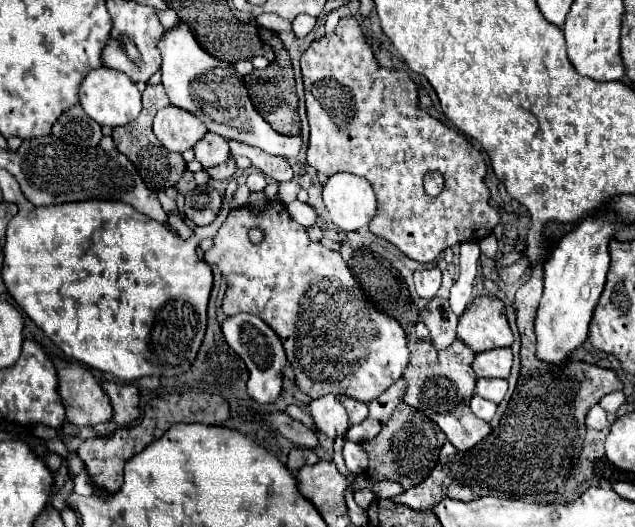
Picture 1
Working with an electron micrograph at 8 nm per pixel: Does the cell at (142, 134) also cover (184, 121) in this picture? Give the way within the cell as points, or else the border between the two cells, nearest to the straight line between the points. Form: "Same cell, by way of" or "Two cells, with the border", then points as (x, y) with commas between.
Two cells, with the border (170, 105), (161, 108), (157, 112), (152, 129), (157, 140), (169, 152), (181, 153)

